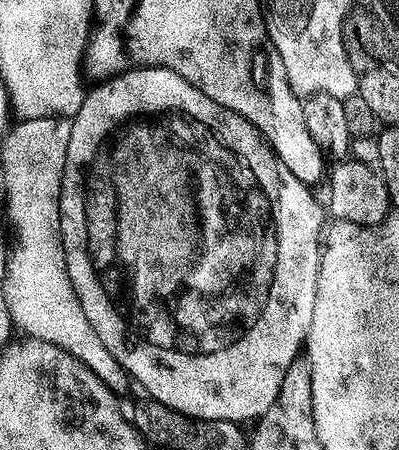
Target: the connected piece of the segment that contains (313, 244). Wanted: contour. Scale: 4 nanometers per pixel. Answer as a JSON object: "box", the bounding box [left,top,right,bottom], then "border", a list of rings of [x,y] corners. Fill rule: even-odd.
{"box":[58,68,324,422],"border":[[[134,68],[95,83],[93,87],[90,93],[87,91],[83,95],[80,110],[70,120],[72,138],[68,138],[58,199],[58,230],[62,234],[66,269],[84,310],[84,318],[88,318],[96,338],[104,342],[108,354],[124,366],[131,381],[137,387],[139,384],[149,399],[194,420],[256,422],[270,409],[272,402],[276,402],[276,394],[280,394],[280,386],[284,386],[286,371],[294,360],[299,359],[307,343],[318,285],[320,237],[324,232],[323,205],[321,208],[308,185],[300,182],[300,178],[280,162],[252,122],[238,112],[220,106],[220,102],[208,98],[208,94],[192,86],[192,82],[180,78],[180,74],[167,68]]]}

